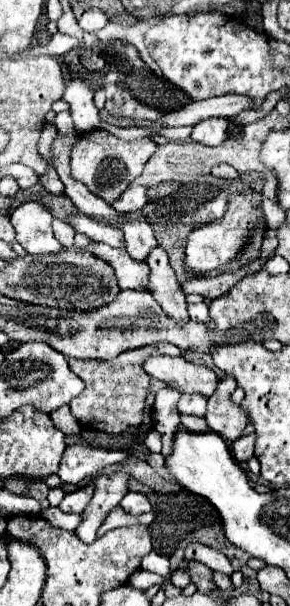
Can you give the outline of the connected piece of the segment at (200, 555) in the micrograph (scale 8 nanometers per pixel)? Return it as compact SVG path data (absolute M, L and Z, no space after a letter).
M198 541L188 543L188 547L184 549L184 559L200 561L200 563L208 565L210 569L220 571L220 573L224 573L224 575L232 575L232 573L234 573L234 567L232 567L230 559L228 559L224 553L220 553L220 551L212 549L212 547L208 547L208 545L202 545L202 543L198 543Z

